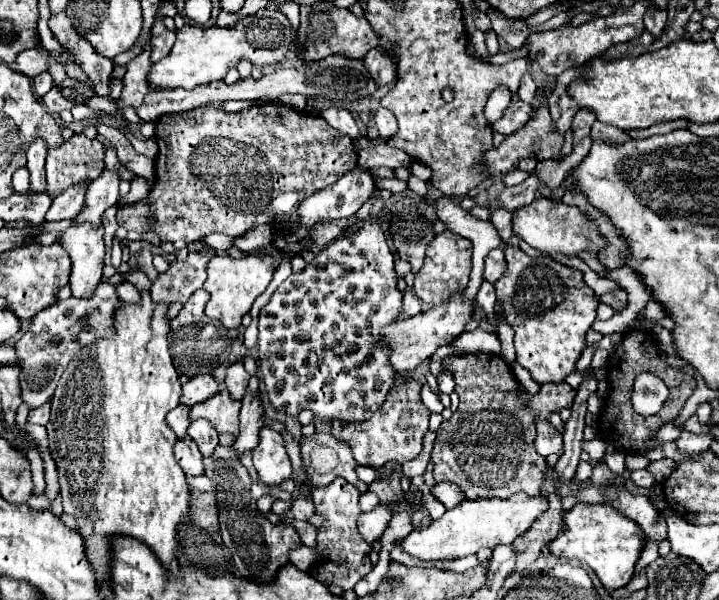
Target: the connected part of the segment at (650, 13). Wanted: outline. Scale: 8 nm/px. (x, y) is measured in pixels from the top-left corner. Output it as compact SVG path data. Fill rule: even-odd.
M650 6L650 10L646 10L644 24L646 24L646 30L650 30L652 34L660 34L662 26L666 26L666 10L658 10Z

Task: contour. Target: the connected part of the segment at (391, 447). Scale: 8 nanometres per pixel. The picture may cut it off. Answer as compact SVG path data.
M404 380L390 390L390 398L380 406L378 414L366 422L332 422L332 436L350 444L354 460L360 466L384 466L386 462L406 462L420 454L422 438L428 432L430 412L420 402L420 384Z

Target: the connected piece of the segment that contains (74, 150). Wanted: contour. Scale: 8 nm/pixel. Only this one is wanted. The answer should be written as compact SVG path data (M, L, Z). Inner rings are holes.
M74 134L70 140L52 148L46 158L47 192L57 196L66 186L102 176L104 152L102 142L90 140L84 134Z

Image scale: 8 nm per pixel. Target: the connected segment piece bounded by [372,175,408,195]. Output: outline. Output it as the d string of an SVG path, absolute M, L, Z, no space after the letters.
M372 176L375 183L386 190L389 190L392 194L400 194L408 188L407 182L398 179L381 178L379 176Z

